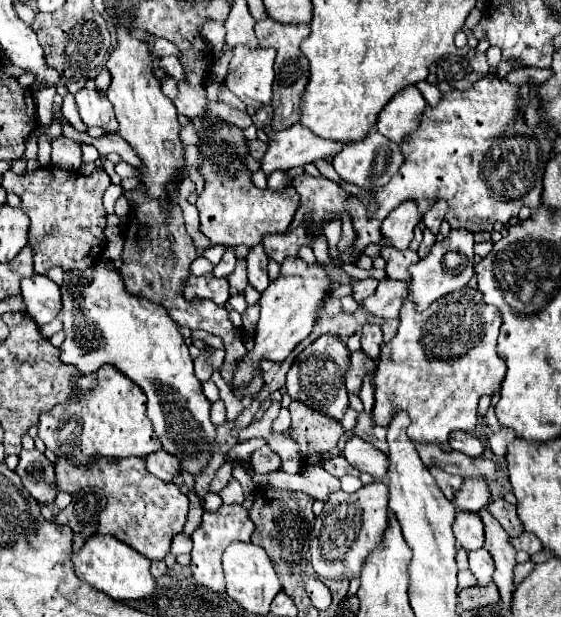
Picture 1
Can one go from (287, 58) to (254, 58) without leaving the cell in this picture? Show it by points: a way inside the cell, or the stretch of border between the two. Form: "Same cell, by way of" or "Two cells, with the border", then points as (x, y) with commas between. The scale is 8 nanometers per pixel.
Two cells, with the border (259, 46), (263, 48), (274, 48), (275, 52), (277, 52), (274, 63), (275, 79), (273, 84), (273, 95), (270, 104)

